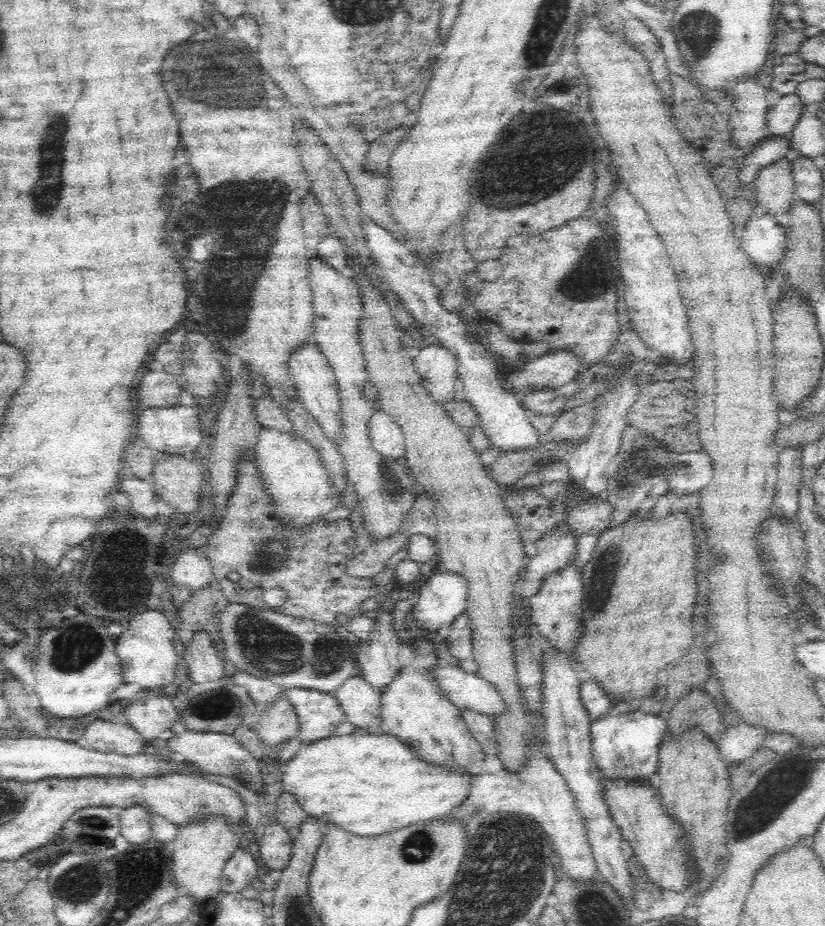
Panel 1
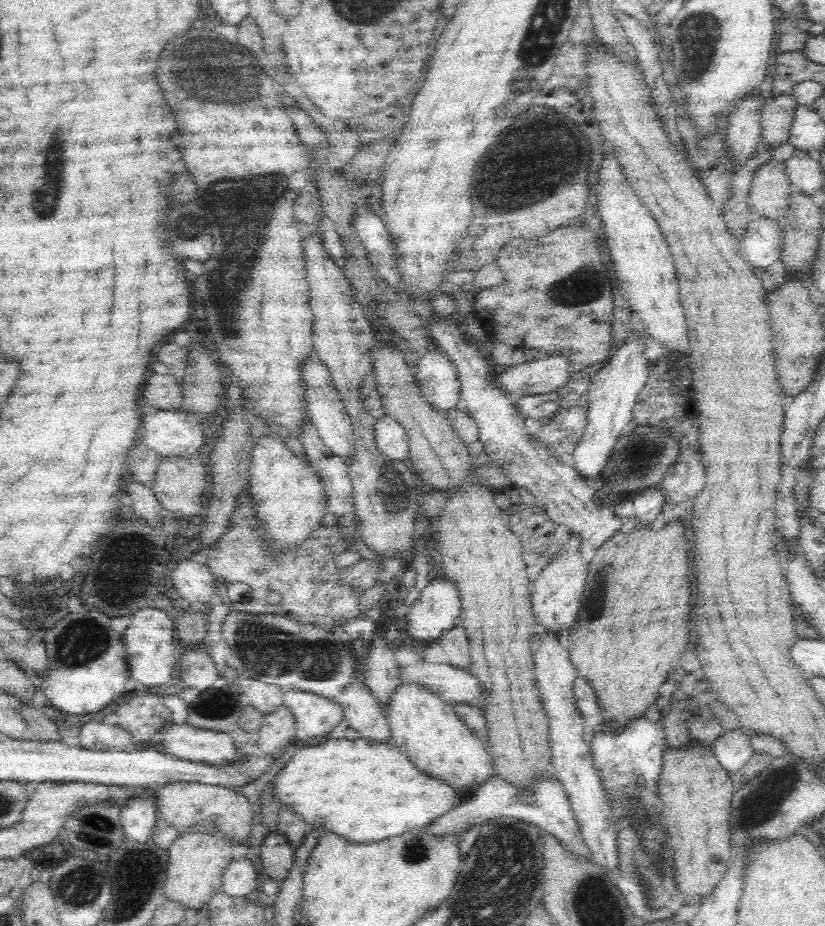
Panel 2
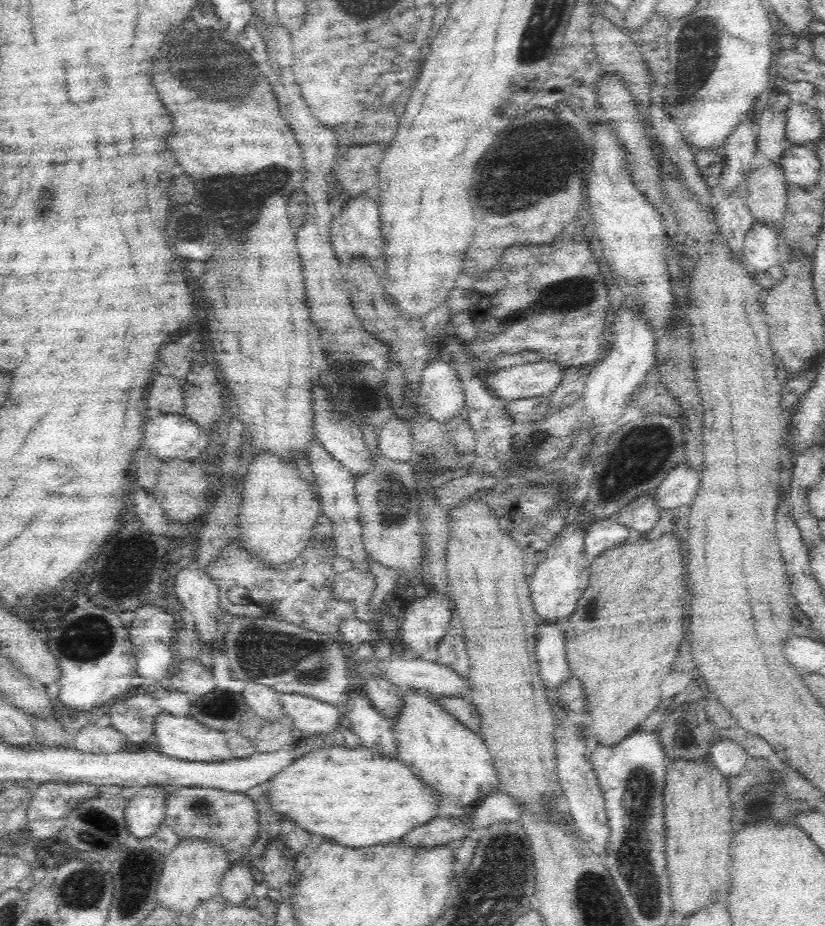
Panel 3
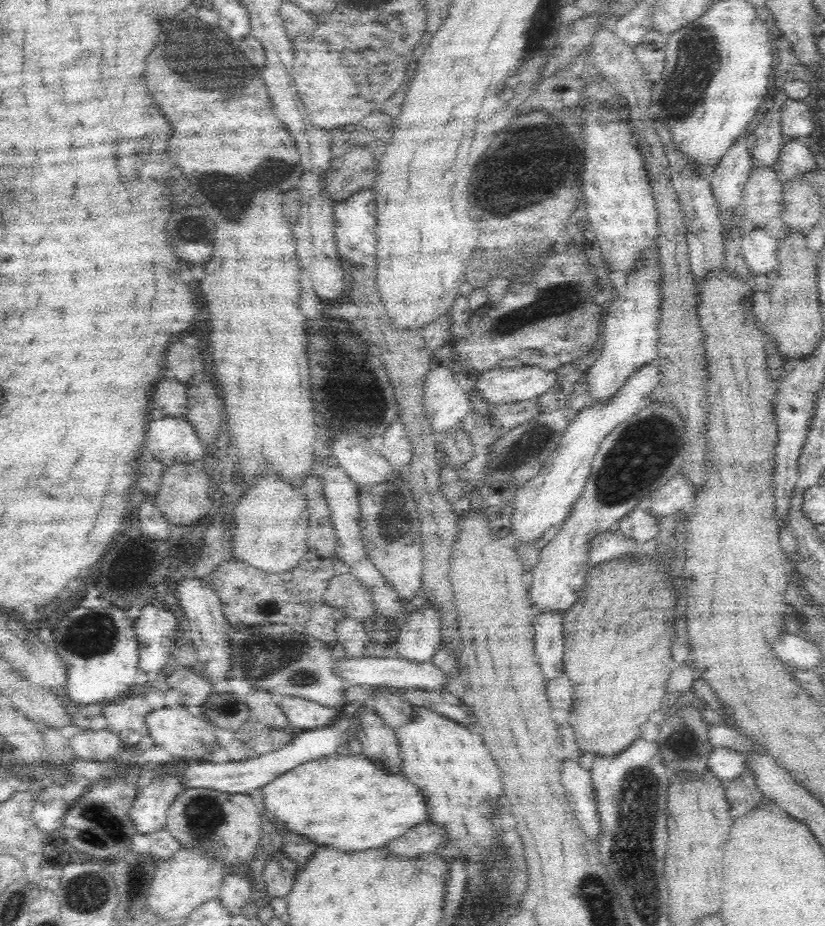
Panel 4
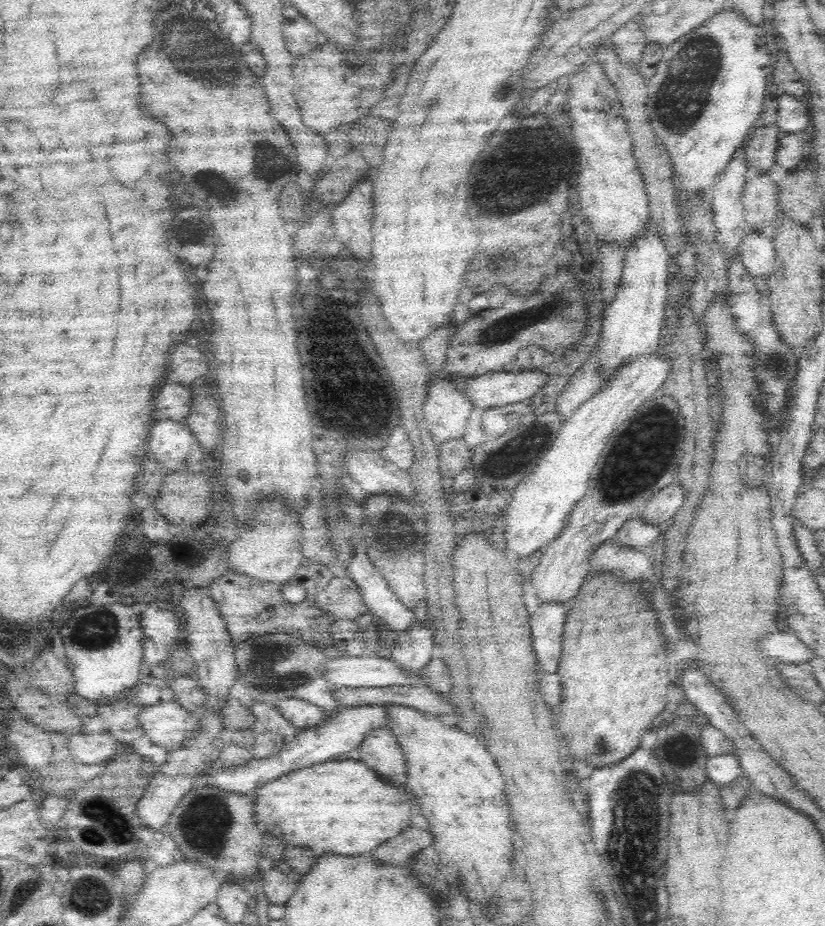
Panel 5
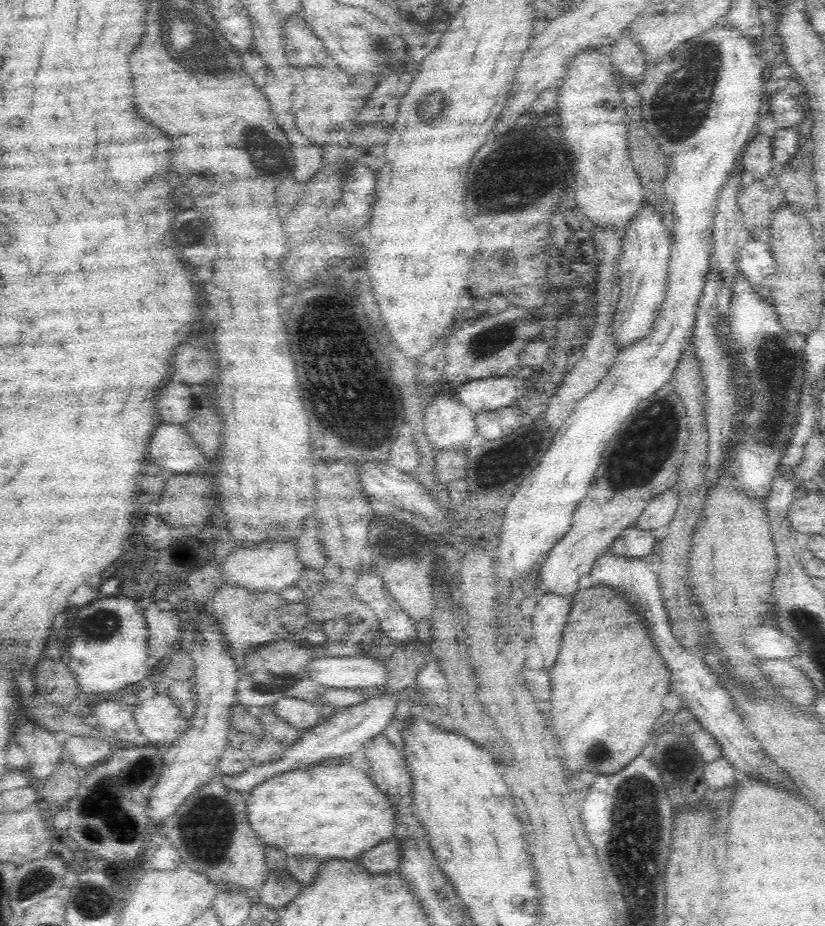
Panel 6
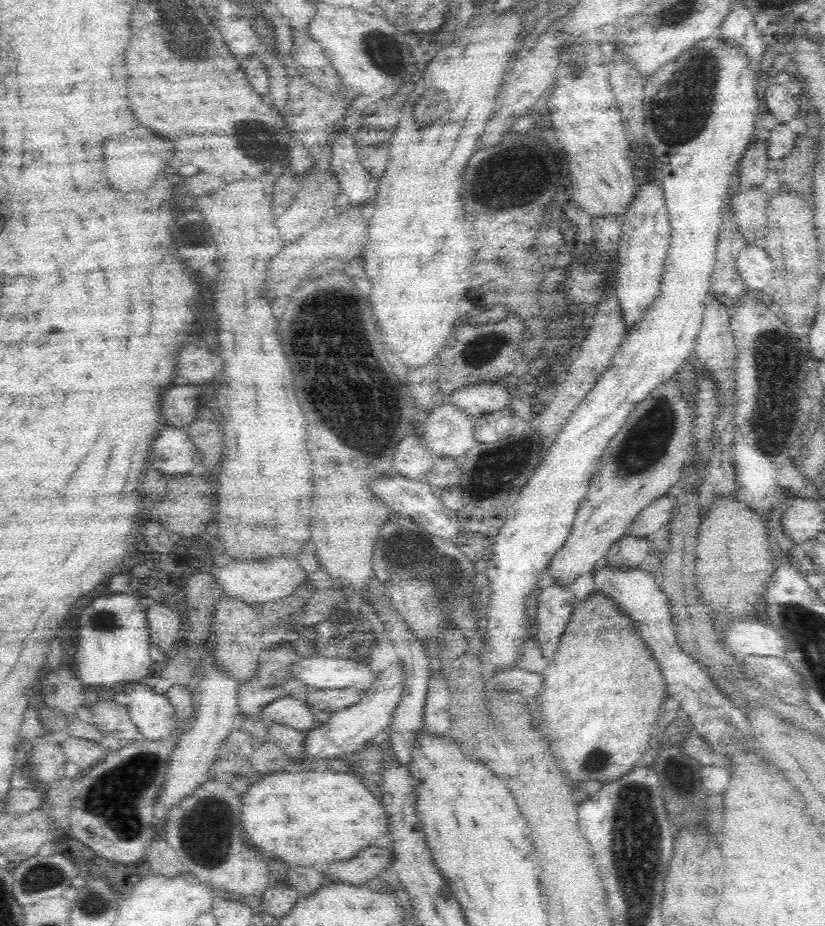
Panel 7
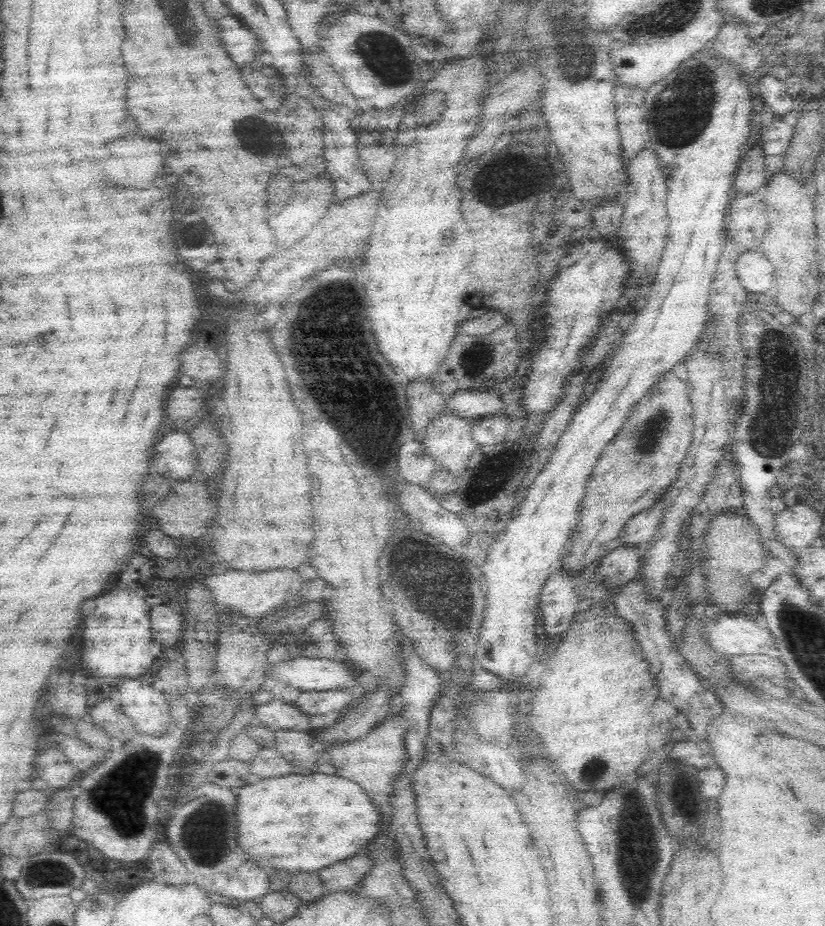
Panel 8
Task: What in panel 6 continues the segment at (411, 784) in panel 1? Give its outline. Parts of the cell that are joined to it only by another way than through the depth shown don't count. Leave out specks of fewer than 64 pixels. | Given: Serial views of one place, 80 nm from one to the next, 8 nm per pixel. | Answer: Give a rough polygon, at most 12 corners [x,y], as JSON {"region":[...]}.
{"region":[[354,766],[283,771],[248,824],[286,856],[354,861],[391,839],[388,796]]}

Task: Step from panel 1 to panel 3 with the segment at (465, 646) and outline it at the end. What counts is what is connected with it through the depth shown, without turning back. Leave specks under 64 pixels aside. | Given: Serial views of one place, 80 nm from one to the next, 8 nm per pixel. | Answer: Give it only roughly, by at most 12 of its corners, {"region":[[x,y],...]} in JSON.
{"region":[[459,631],[446,633],[436,663],[467,678],[468,656]]}

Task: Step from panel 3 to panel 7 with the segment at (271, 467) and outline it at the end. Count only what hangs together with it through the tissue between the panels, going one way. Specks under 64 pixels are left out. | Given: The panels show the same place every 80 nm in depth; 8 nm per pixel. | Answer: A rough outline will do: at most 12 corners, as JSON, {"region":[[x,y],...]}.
{"region":[[297,560],[224,562],[222,599],[261,607],[304,583]]}

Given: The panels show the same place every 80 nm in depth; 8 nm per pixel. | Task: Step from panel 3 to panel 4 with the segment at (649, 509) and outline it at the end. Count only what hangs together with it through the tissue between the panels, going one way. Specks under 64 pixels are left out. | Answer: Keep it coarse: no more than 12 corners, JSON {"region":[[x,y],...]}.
{"region":[[643,505],[624,517],[617,530],[642,544],[656,539],[659,520]]}

